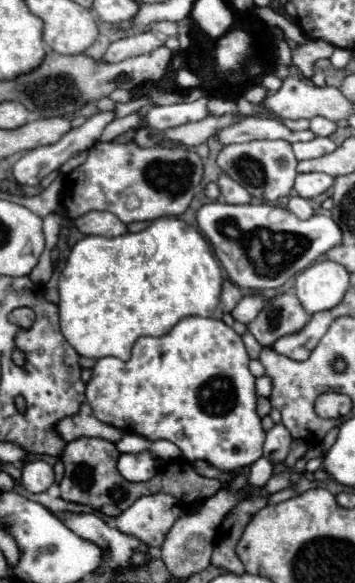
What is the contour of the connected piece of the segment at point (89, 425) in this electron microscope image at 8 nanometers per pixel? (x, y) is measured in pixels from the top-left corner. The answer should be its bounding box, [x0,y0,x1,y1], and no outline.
[56,403,124,443]

